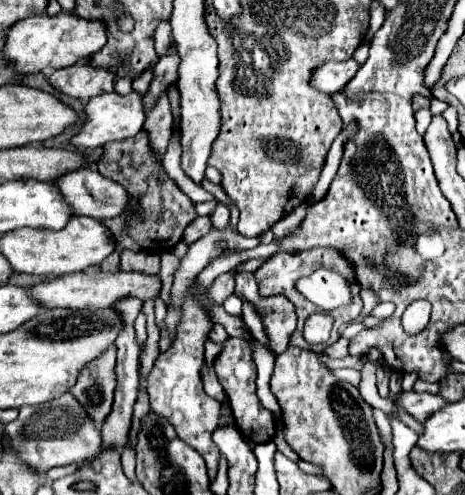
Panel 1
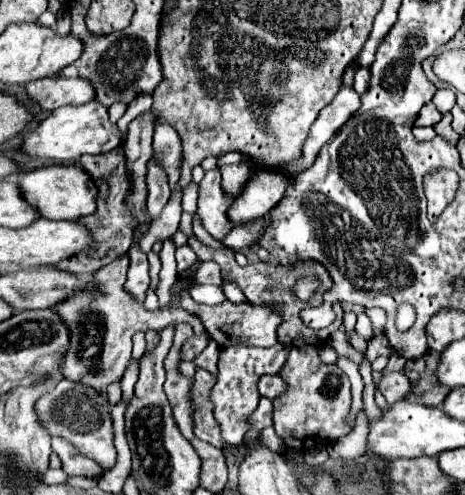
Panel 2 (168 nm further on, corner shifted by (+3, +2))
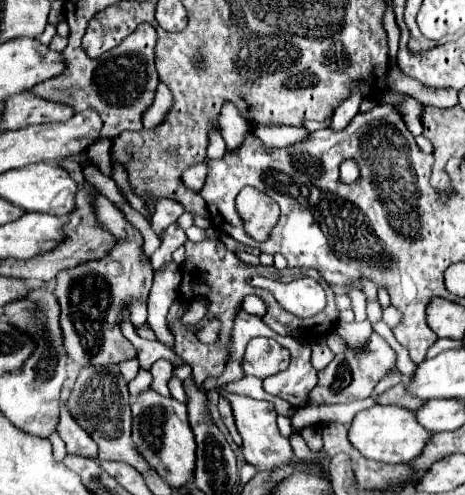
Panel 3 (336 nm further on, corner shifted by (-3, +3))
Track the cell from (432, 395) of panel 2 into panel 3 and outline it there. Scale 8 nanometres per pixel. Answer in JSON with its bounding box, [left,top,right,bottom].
[375,379,423,411]

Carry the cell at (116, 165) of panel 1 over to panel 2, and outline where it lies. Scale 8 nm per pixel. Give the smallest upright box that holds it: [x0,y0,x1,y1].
[55,146,137,274]

